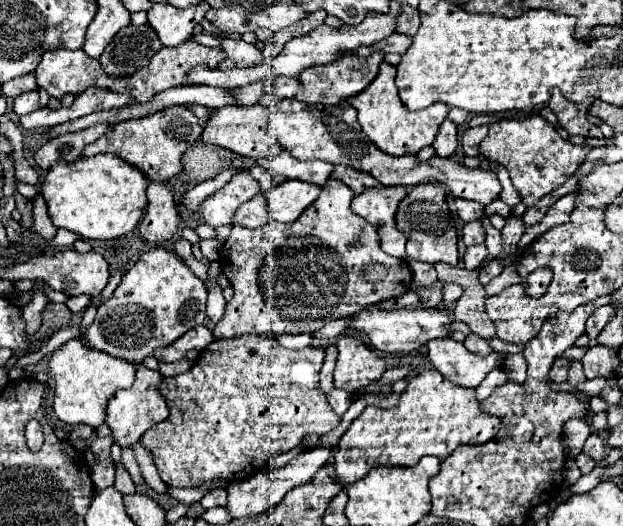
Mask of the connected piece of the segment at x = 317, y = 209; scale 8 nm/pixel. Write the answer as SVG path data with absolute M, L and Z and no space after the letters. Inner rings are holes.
M331 179L323 189L319 199L307 207L307 211L295 223L267 223L259 229L233 227L231 237L225 241L219 257L221 271L235 289L233 299L227 303L227 315L215 325L213 337L225 339L243 333L315 333L327 321L343 319L357 313L359 307L375 305L389 297L399 297L407 289L407 265L403 259L391 257L379 247L379 235L365 219L359 219L351 211L351 201L355 193L349 187L343 187L337 179ZM369 261L381 261L387 265L389 273L379 283L367 283L357 271L357 265Z

